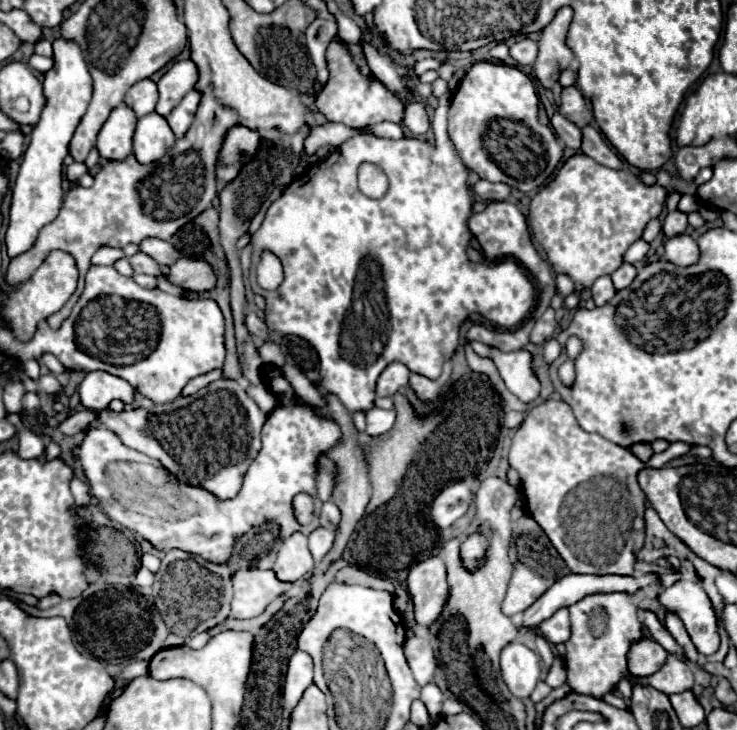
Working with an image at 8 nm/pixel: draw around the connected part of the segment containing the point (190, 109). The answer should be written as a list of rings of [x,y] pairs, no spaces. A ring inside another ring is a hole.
[[[191,90],[191,92],[181,100],[181,104],[175,106],[173,112],[167,116],[167,124],[169,124],[169,128],[173,130],[173,134],[175,134],[177,138],[185,136],[185,132],[189,130],[197,106],[199,106],[199,92]]]

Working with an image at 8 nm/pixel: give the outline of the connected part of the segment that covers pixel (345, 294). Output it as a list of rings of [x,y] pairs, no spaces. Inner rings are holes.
[[[451,92],[443,94],[439,98],[439,106],[437,106],[437,124],[435,124],[435,144],[429,144],[427,140],[419,140],[419,138],[403,138],[403,140],[387,140],[387,138],[379,138],[379,136],[371,136],[371,134],[357,134],[351,140],[343,142],[339,148],[335,148],[327,158],[319,160],[317,164],[309,166],[301,176],[297,176],[287,190],[275,200],[271,202],[263,224],[259,226],[259,230],[253,234],[253,266],[251,266],[251,288],[255,294],[261,294],[267,300],[267,308],[265,308],[265,316],[267,316],[267,326],[273,332],[279,334],[295,334],[303,340],[307,340],[319,354],[319,374],[321,374],[321,386],[325,388],[325,392],[335,394],[347,410],[357,412],[357,410],[369,410],[373,408],[373,400],[375,400],[375,382],[379,378],[379,374],[383,372],[385,366],[389,366],[391,362],[399,360],[399,362],[411,362],[411,372],[421,374],[429,380],[437,380],[441,374],[441,366],[443,366],[443,346],[445,346],[445,360],[449,360],[457,348],[457,340],[459,340],[459,328],[461,324],[467,320],[467,316],[475,310],[477,314],[481,314],[483,318],[487,318],[489,322],[501,326],[501,328],[511,328],[523,322],[523,318],[529,314],[533,300],[535,300],[535,290],[533,284],[529,282],[529,278],[523,274],[521,266],[515,264],[515,260],[501,260],[497,264],[475,264],[467,258],[465,248],[471,240],[471,232],[467,226],[467,220],[471,216],[471,192],[469,192],[469,184],[467,184],[467,166],[463,164],[455,144],[451,142],[449,134],[447,134],[447,110],[449,110],[449,102],[451,102]],[[363,162],[373,162],[377,166],[381,166],[381,170],[387,170],[387,178],[389,178],[389,192],[381,198],[381,200],[371,200],[365,194],[359,192],[357,188],[357,168]],[[261,250],[269,250],[273,252],[283,266],[285,272],[285,280],[281,282],[281,286],[273,292],[267,292],[263,288],[257,286],[255,280],[255,266],[261,260]]]

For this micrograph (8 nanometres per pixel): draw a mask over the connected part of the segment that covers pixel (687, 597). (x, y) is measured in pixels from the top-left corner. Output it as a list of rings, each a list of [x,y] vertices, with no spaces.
[[[673,584],[659,596],[665,610],[675,612],[693,640],[699,654],[709,656],[719,650],[717,618],[711,600],[699,584]]]

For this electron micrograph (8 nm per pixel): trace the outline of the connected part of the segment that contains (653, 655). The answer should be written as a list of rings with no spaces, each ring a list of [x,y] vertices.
[[[644,636],[640,641],[632,644],[627,654],[629,676],[647,678],[664,665],[667,657],[667,652],[658,652],[658,644],[650,644]]]

